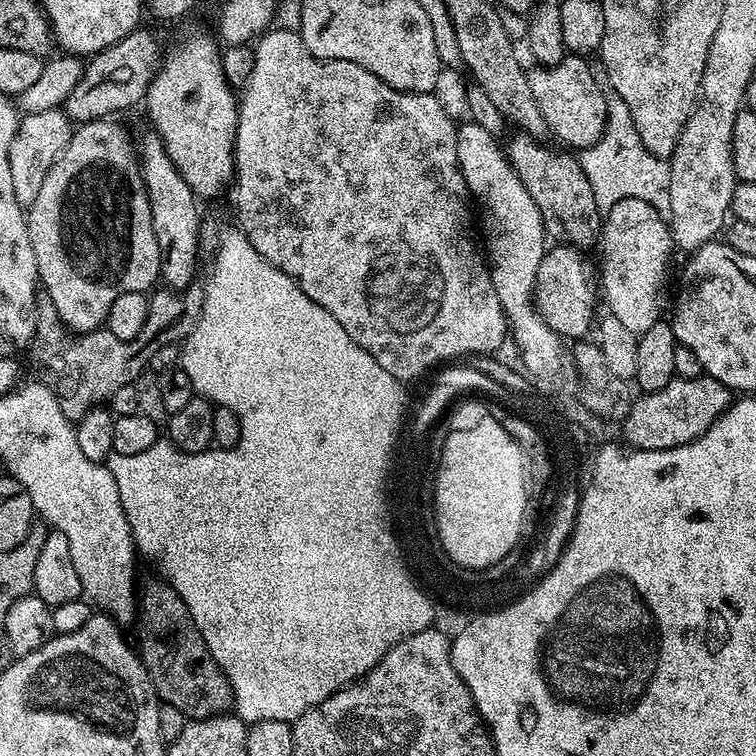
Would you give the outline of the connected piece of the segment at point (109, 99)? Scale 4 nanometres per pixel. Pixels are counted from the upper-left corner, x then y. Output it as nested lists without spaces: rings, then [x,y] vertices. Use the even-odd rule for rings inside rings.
[[[141,26],[126,38],[122,38],[114,46],[110,46],[105,52],[98,52],[91,57],[84,65],[84,78],[78,86],[74,86],[72,97],[68,100],[66,111],[69,117],[80,122],[89,120],[99,120],[105,114],[116,114],[119,108],[132,108],[136,103],[143,101],[148,95],[148,88],[156,76],[156,71],[160,69],[162,63],[162,51],[160,44],[156,41],[156,36],[152,32],[147,32],[147,27]]]

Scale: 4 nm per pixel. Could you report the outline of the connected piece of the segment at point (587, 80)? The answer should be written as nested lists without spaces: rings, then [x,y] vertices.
[[[568,54],[559,64],[533,69],[528,81],[546,118],[549,133],[553,137],[556,135],[561,145],[572,150],[594,146],[606,130],[608,96],[600,89],[601,81],[592,72],[591,63],[583,55]]]

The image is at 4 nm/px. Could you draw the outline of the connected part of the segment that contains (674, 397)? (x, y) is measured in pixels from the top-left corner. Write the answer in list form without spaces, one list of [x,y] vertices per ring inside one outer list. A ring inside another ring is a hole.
[[[703,374],[694,378],[685,376],[673,378],[669,384],[662,386],[662,390],[645,392],[633,399],[633,410],[636,412],[644,410],[644,418],[642,414],[634,414],[634,422],[622,424],[623,443],[634,450],[634,442],[638,442],[638,450],[641,452],[666,450],[689,444],[702,434],[706,434],[706,430],[714,426],[714,422],[732,403],[734,403],[732,389],[722,386],[722,382],[714,378]]]

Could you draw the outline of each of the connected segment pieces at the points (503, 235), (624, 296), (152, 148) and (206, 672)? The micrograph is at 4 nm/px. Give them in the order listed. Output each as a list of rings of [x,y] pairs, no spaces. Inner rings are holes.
[[[461,123],[456,129],[458,162],[468,191],[478,205],[479,219],[480,216],[484,219],[482,244],[486,249],[486,263],[504,307],[504,314],[508,318],[511,343],[520,347],[520,360],[529,377],[536,372],[546,371],[552,379],[558,379],[563,385],[567,385],[574,376],[573,353],[564,349],[565,337],[558,335],[544,321],[534,299],[538,268],[542,266],[546,251],[542,214],[538,214],[534,198],[530,198],[526,186],[522,186],[505,149],[496,145],[497,137],[476,123],[465,123]]]
[[[626,198],[616,202],[612,208],[605,213],[602,225],[601,225],[601,239],[600,239],[600,251],[602,250],[602,266],[600,265],[600,286],[602,294],[606,296],[606,302],[608,304],[607,311],[614,317],[618,318],[618,322],[622,323],[622,326],[626,327],[626,330],[630,330],[632,333],[639,336],[651,326],[657,324],[657,322],[663,319],[663,310],[666,306],[666,300],[670,298],[670,292],[668,296],[668,282],[670,280],[670,266],[672,264],[672,252],[674,253],[674,245],[672,242],[671,227],[667,224],[667,221],[661,217],[661,215],[644,200],[638,200],[638,198]]]
[[[148,130],[138,140],[138,159],[140,173],[144,179],[144,189],[150,202],[150,214],[154,226],[154,238],[158,238],[160,251],[160,275],[169,289],[179,290],[188,287],[197,279],[196,256],[200,250],[200,222],[202,213],[198,205],[198,197],[186,186],[186,178],[178,174],[174,162],[170,162],[170,154],[166,154],[166,146],[155,132]]]
[[[156,578],[153,584],[143,585],[138,596],[138,625],[140,624],[140,644],[138,655],[143,662],[148,676],[152,679],[152,689],[163,703],[182,710],[189,720],[205,720],[211,716],[223,716],[233,707],[232,687],[226,674],[218,666],[214,654],[206,646],[202,634],[194,626],[194,618],[190,618],[190,610],[186,602],[163,579]]]

